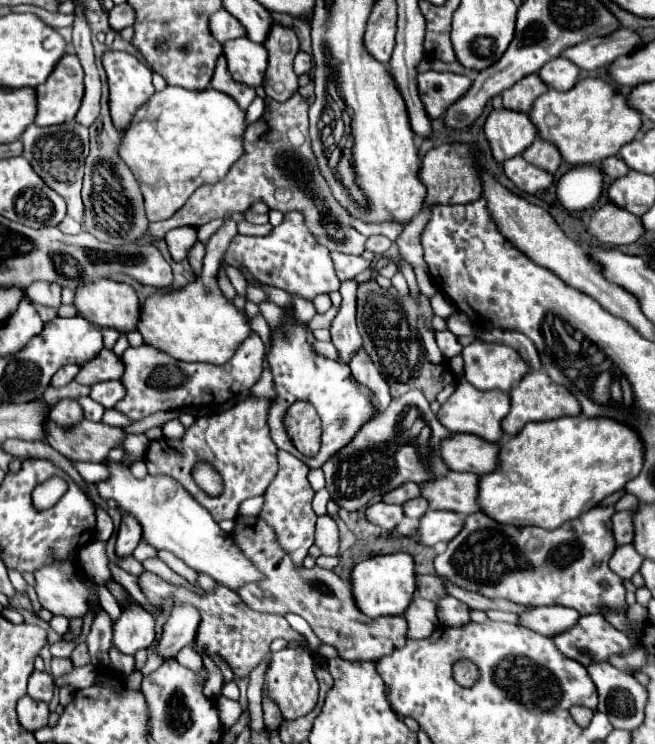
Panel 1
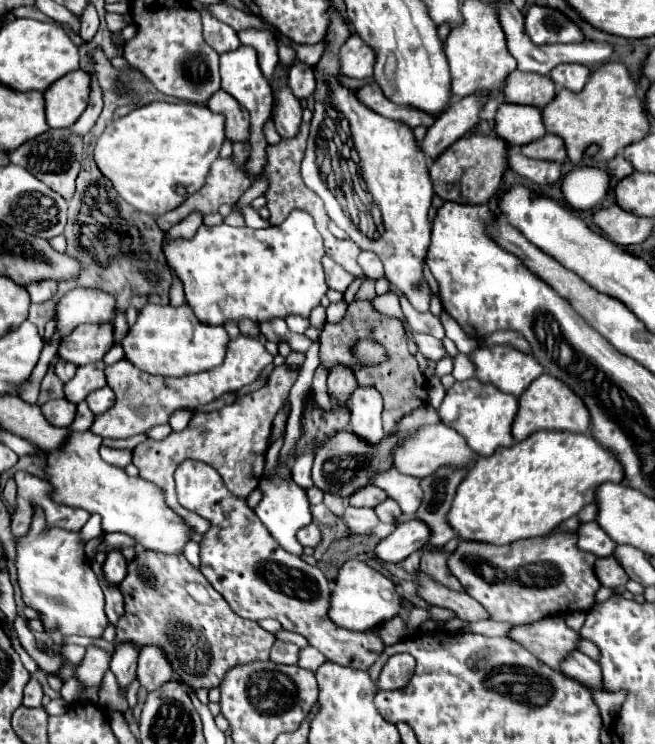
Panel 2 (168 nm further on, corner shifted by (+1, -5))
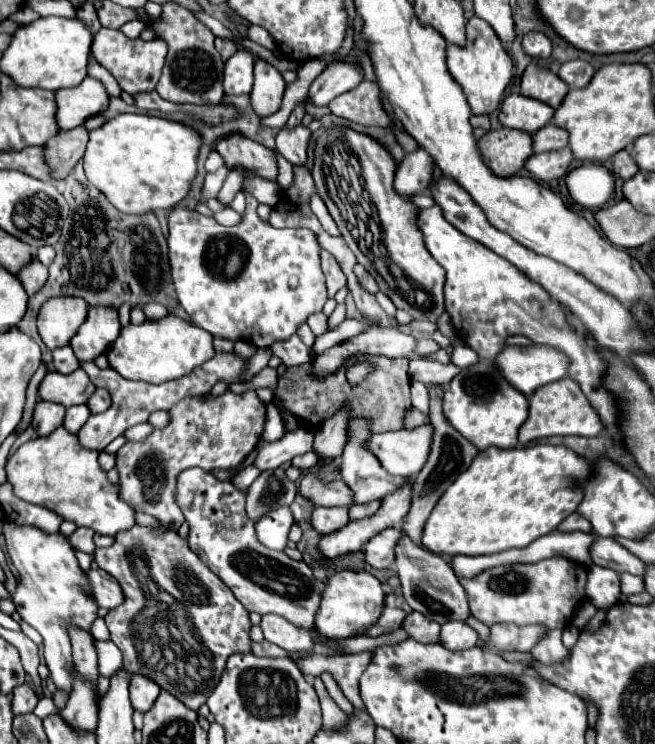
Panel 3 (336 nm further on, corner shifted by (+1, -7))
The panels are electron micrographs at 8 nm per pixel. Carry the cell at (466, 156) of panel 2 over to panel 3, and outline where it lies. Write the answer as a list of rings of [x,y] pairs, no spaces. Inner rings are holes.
[[[498,128],[486,132],[478,140],[478,148],[482,152],[484,162],[492,168],[496,176],[502,178],[516,174],[534,154],[532,134],[512,128]]]

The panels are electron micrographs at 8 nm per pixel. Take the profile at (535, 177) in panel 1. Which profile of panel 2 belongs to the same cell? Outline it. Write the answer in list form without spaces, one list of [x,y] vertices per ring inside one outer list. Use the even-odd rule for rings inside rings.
[[[512,150],[508,156],[508,166],[514,170],[518,176],[544,186],[544,184],[554,184],[562,176],[562,166],[556,166],[556,162],[536,162],[532,158],[524,158],[518,150]]]

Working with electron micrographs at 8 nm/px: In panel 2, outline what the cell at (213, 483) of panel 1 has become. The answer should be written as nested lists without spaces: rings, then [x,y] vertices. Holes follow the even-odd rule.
[[[186,460],[178,466],[174,478],[178,500],[188,510],[198,512],[212,522],[200,544],[202,574],[226,598],[238,616],[254,622],[276,618],[284,630],[306,636],[314,648],[340,666],[368,670],[376,658],[380,658],[386,648],[382,638],[372,630],[346,630],[330,620],[328,610],[332,584],[326,580],[322,570],[286,552],[264,528],[260,518],[246,506],[246,500],[238,500],[228,492],[220,474],[212,466]]]

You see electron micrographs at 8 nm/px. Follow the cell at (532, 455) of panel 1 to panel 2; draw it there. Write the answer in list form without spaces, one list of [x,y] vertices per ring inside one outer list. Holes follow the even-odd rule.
[[[538,430],[510,448],[502,446],[496,454],[482,456],[468,470],[458,486],[448,522],[464,540],[512,544],[520,538],[552,532],[586,504],[592,504],[600,484],[622,480],[622,462],[590,434]]]

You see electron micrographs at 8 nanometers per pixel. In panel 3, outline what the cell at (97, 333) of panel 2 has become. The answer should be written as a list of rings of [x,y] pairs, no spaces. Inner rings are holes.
[[[90,306],[88,316],[76,336],[72,338],[72,348],[78,360],[94,360],[104,354],[110,344],[120,334],[120,322],[116,308]]]

